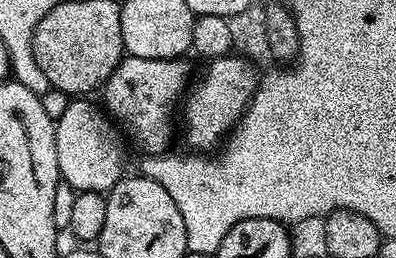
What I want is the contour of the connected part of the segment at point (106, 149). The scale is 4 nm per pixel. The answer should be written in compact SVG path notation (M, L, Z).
M69 100L66 111L55 120L60 180L65 181L77 193L107 194L125 176L125 142L111 116L99 104L91 105L88 101L91 100Z

